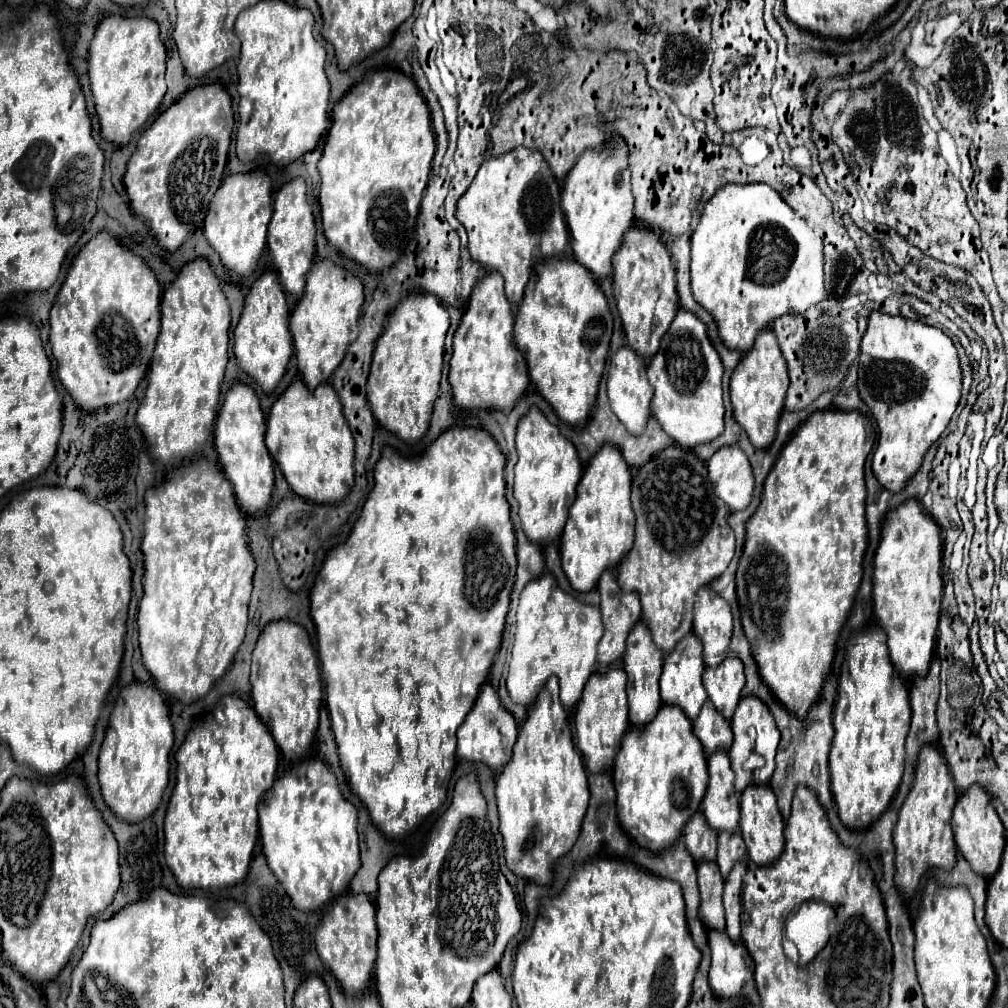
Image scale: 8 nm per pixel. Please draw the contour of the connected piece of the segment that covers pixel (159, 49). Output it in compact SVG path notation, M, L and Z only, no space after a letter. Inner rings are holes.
M109 15L99 23L89 47L89 83L105 141L125 147L135 129L157 111L167 91L165 61L167 49L159 37L157 21Z

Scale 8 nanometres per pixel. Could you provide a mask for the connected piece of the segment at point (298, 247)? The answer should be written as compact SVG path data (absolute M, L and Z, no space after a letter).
M291 179L275 197L273 217L269 223L267 247L273 257L275 271L287 293L301 299L305 291L305 277L315 259L315 219L307 203L307 185L303 179Z

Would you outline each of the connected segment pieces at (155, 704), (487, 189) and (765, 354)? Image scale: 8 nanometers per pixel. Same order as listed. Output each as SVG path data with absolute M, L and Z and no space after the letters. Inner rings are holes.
M131 683L121 691L117 713L111 713L105 741L99 753L99 783L107 807L129 823L139 823L153 815L169 783L173 727L167 701L153 683Z
M517 147L487 159L465 195L457 201L455 217L467 229L473 261L503 275L505 295L513 305L519 305L523 299L535 259L561 257L569 243L569 229L565 227L565 215L561 211L561 187L545 157L527 147Z
M765 329L755 339L753 349L739 361L731 375L731 403L735 421L747 431L755 449L767 449L777 433L777 423L783 413L783 401L789 387L787 363L777 345L773 331Z

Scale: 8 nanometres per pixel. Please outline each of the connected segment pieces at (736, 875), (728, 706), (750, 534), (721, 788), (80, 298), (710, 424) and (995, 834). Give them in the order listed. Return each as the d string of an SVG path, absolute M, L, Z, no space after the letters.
M735 863L729 877L725 879L723 905L727 911L727 935L735 943L741 943L741 879L747 873L745 863Z
M733 653L725 655L725 661L719 667L707 667L703 683L709 699L721 711L721 715L731 721L733 711L741 699L741 687L745 685L743 663Z
M827 409L827 411L817 411L813 413L795 433L793 437L785 443L775 467L771 469L769 477L765 479L765 487L763 487L763 497L761 503L757 507L757 511L753 513L753 519L749 519L747 523L747 535L745 535L745 547L743 547L743 555L739 559L739 567L737 567L737 597L739 597L739 607L741 607L741 621L743 621L743 629L745 635L751 643L751 651L753 657L757 661L757 667L761 671L761 677L765 679L765 683L769 685L769 689L773 691L773 695L777 695L779 703L795 713L799 719L807 717L807 709L817 701L817 695L821 695L821 687L825 683L825 679L831 675L833 669L833 659L835 659L835 651L837 651L837 637L841 633L841 627L853 607L857 589L861 585L861 577L863 577L863 555L867 549L867 519L865 519L865 497L867 497L867 487L865 487L865 459L871 453L871 447L875 443L875 429L869 421L869 417L861 415L859 411L839 411L839 409Z
M715 751L707 759L709 763L709 787L703 799L703 815L715 831L739 829L739 799L733 791L733 769L729 767L729 755Z
M107 231L97 233L73 259L67 279L51 307L51 351L57 359L57 377L83 411L97 411L129 399L143 379L159 335L161 291L153 271L141 257L125 249Z
M677 311L669 331L665 333L657 355L647 367L649 383L655 387L651 409L663 431L681 447L709 443L723 433L723 399L721 377L723 363L707 337L705 325L691 311Z
M971 787L967 793L963 793L955 805L951 825L953 825L955 843L957 843L959 853L971 863L971 869L975 873L983 875L985 879L991 879L1001 863L1001 855L1003 855L1005 843L1007 843L1007 837L1005 837L1003 823L997 817L997 813L989 801L989 795L981 787Z

